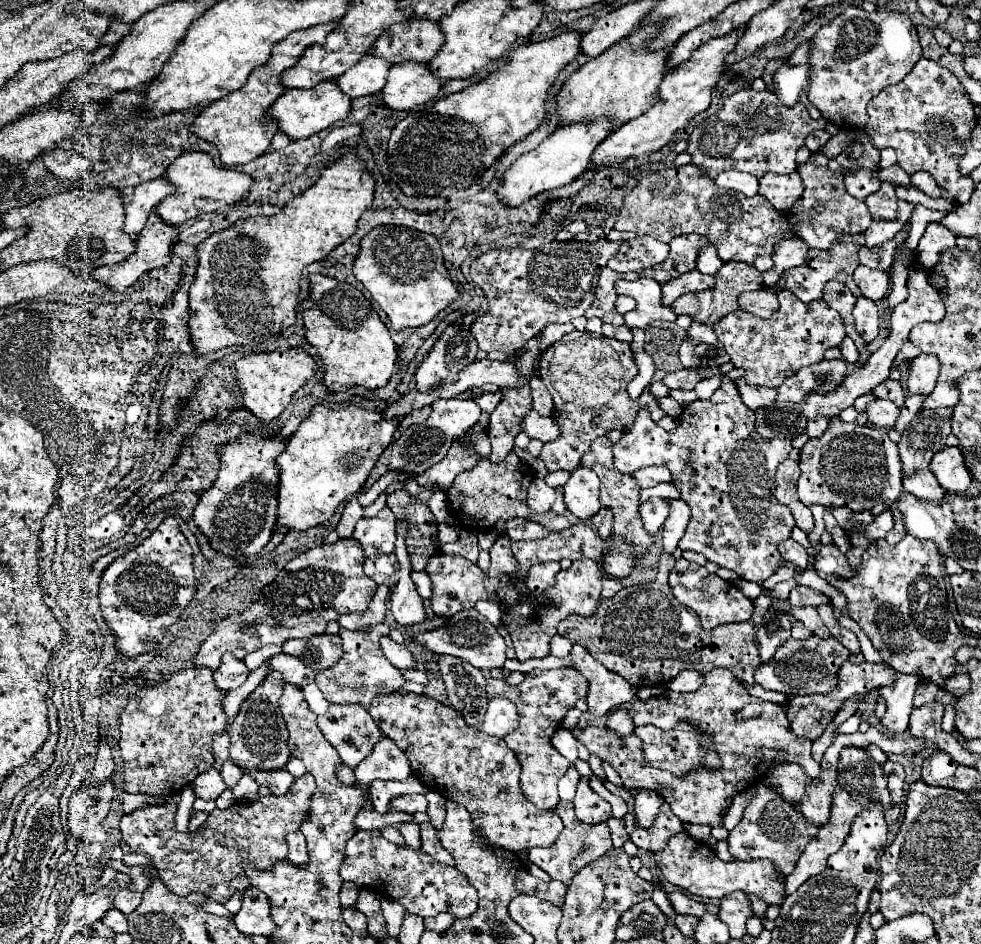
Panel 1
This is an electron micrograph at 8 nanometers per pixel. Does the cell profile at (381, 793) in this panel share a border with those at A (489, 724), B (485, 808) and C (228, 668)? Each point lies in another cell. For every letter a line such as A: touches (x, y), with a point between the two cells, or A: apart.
A: apart
B: touches (420, 781)
C: apart

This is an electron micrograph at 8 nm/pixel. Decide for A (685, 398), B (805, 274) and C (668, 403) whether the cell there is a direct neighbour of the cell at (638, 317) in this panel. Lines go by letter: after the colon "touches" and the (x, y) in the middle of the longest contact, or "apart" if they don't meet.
A: apart
B: apart
C: apart

